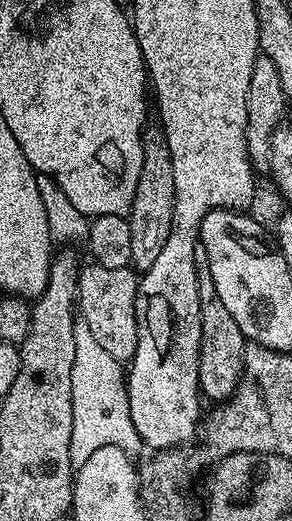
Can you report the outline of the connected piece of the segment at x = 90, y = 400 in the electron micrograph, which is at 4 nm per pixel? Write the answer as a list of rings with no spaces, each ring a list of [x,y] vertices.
[[[78,318],[73,327],[75,330],[75,367],[71,369],[71,402],[73,403],[73,425],[71,426],[71,454],[69,462],[74,469],[83,466],[95,450],[110,444],[119,446],[124,452],[136,453],[136,448],[142,447],[141,435],[135,428],[135,422],[132,421],[132,412],[129,409],[129,389],[127,387],[127,372],[123,367],[122,361],[111,358],[99,342],[95,342],[95,334],[87,330],[87,322]]]

